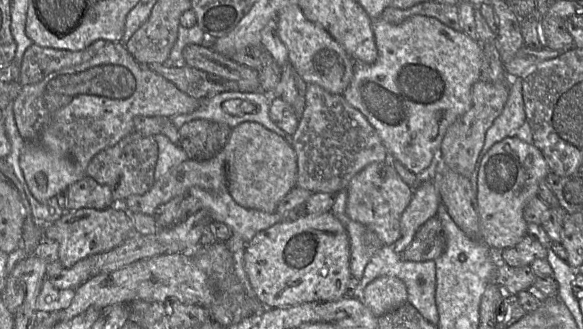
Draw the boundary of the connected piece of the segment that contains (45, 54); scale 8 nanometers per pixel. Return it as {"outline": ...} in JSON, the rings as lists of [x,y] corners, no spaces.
{"outline":[[[99,39],[80,51],[41,47],[33,43],[24,53],[19,82],[22,86],[35,84],[54,71],[86,62],[99,53],[107,42]]]}

